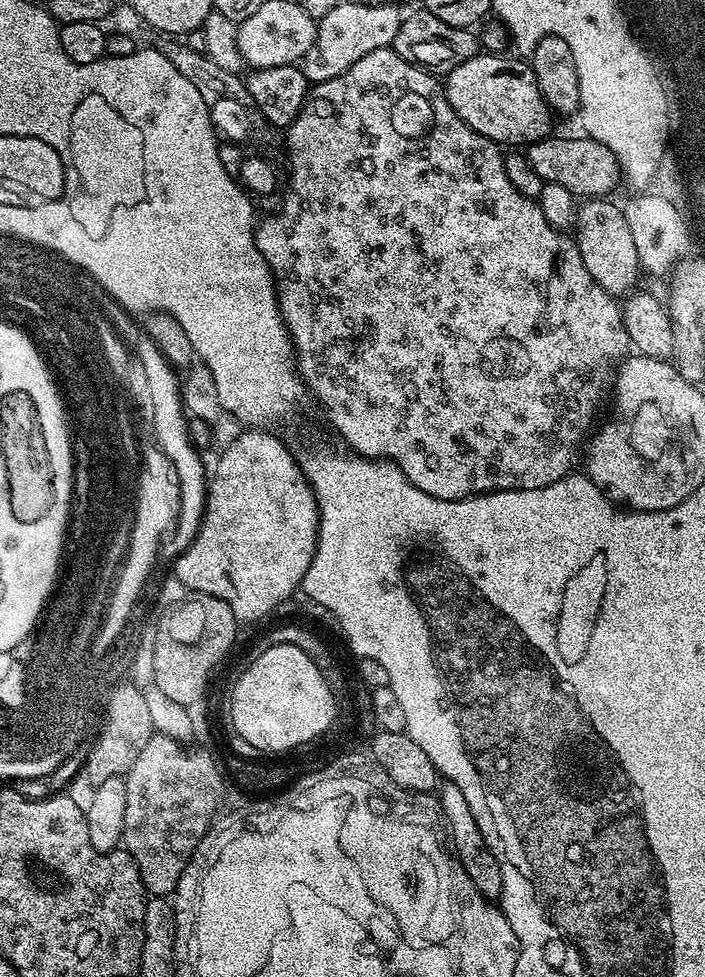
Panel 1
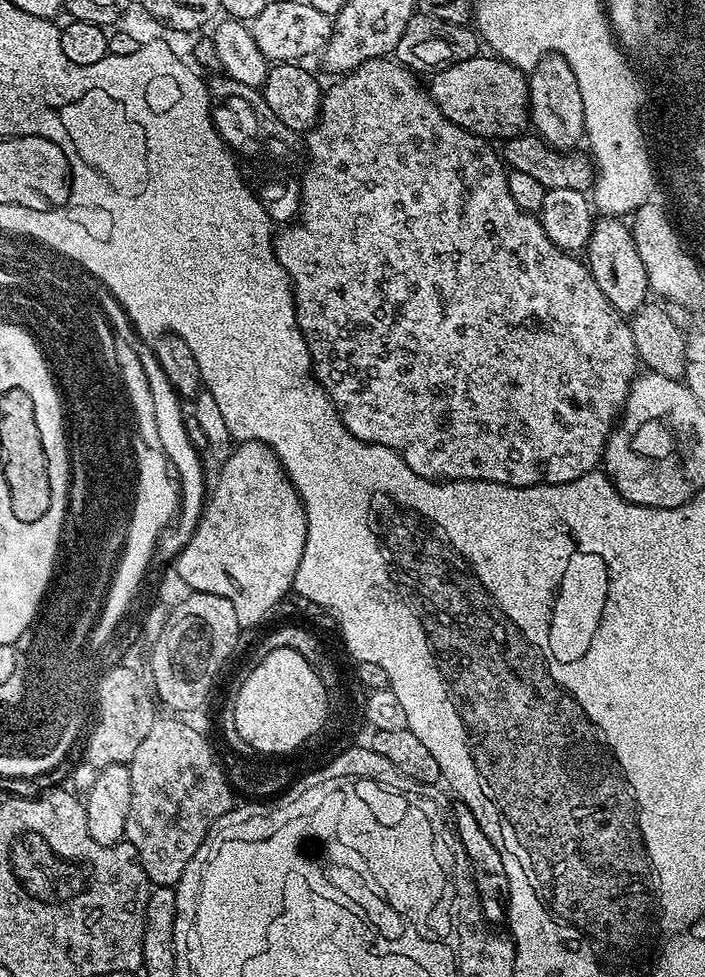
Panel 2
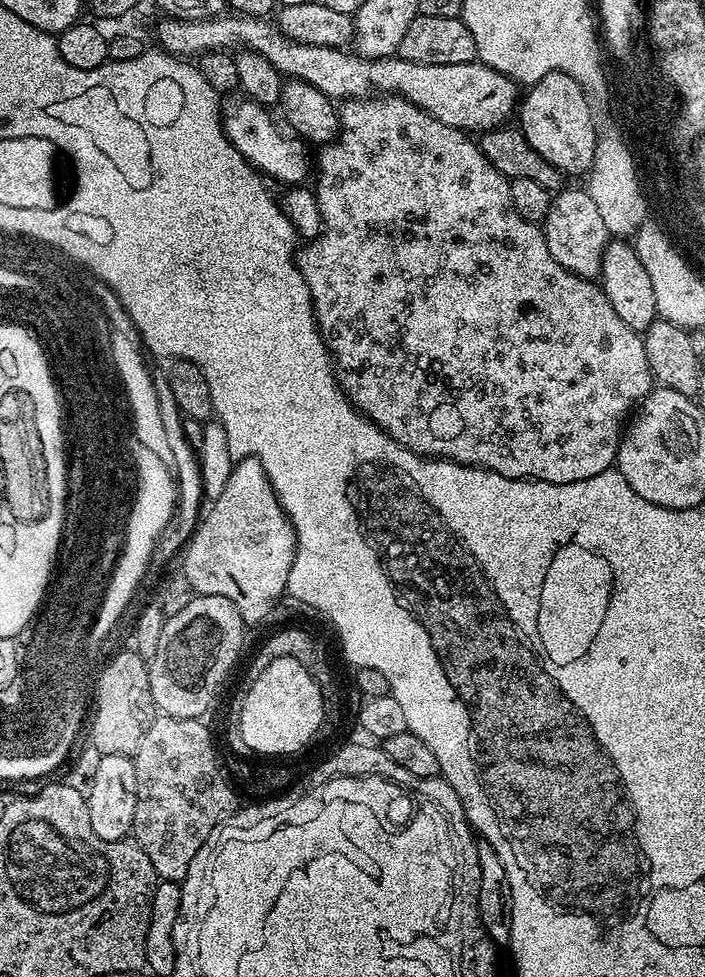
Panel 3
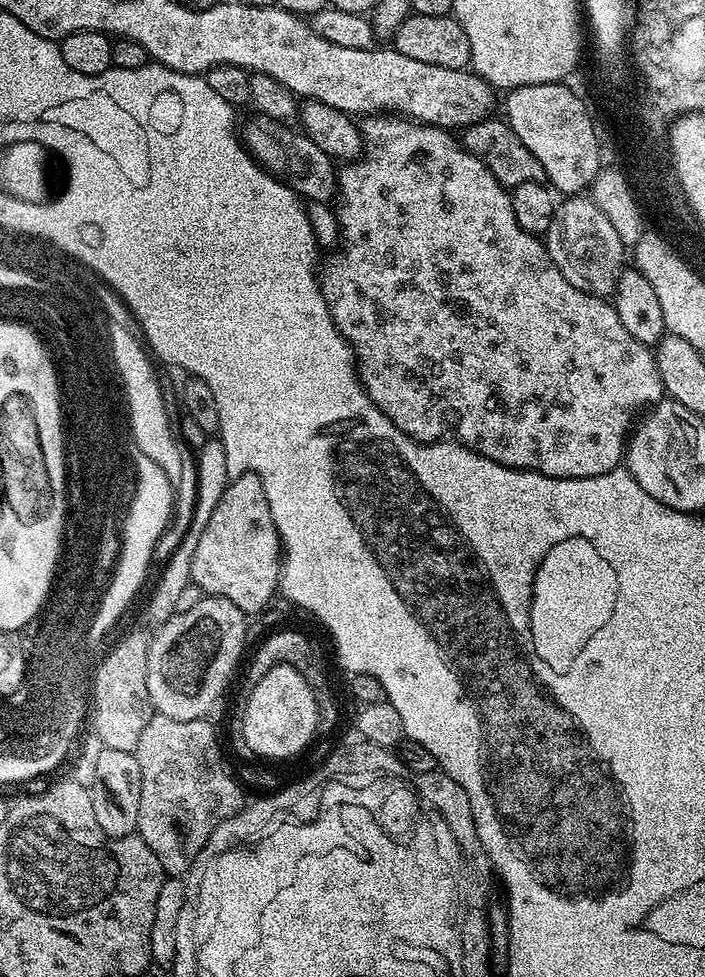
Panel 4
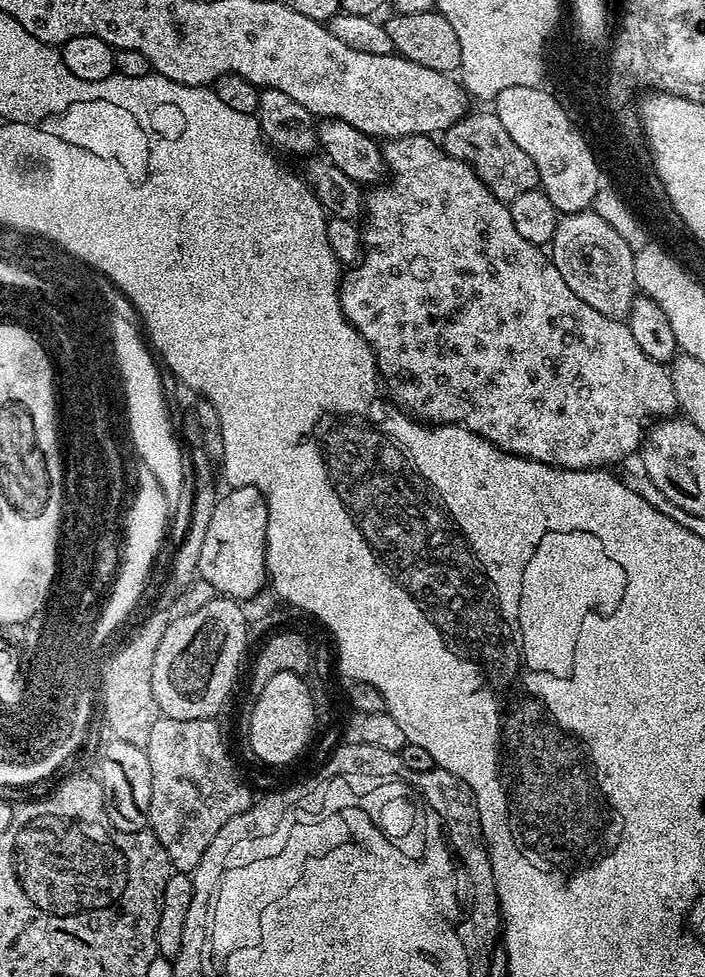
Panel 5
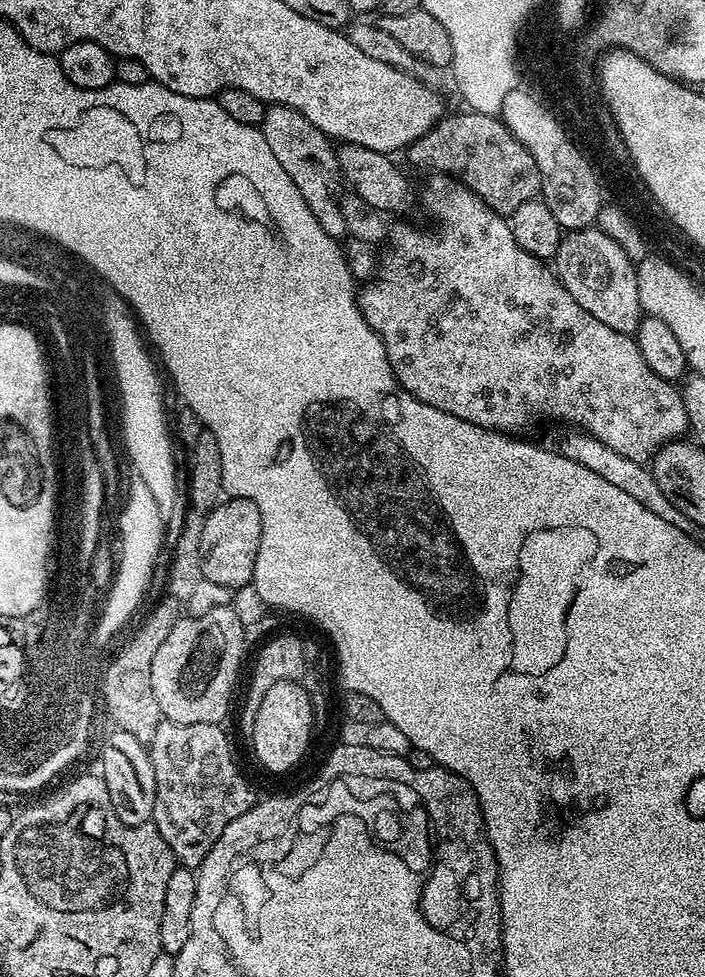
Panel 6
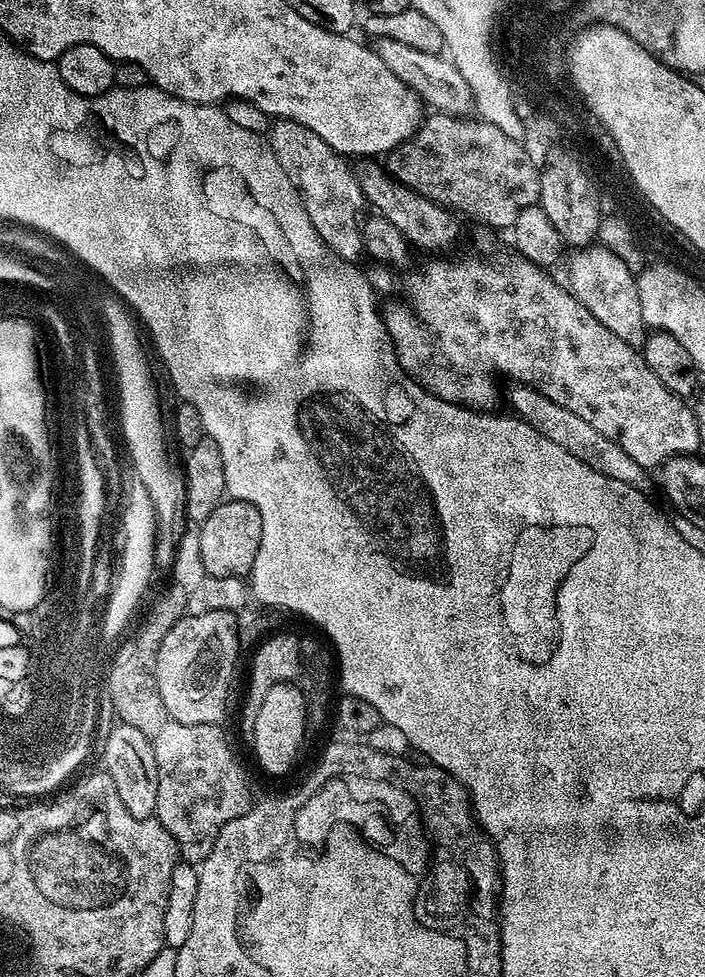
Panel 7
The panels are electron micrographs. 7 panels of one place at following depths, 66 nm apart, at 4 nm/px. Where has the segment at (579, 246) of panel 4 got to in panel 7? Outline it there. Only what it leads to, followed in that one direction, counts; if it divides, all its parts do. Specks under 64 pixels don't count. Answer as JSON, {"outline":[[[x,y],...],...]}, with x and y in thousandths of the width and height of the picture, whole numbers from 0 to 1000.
{"outline":[[[852,250],[818,255],[806,272],[807,298],[860,337],[870,339],[889,353],[909,357],[919,345],[919,335],[911,322],[911,309],[905,306],[901,279],[882,264]]]}

